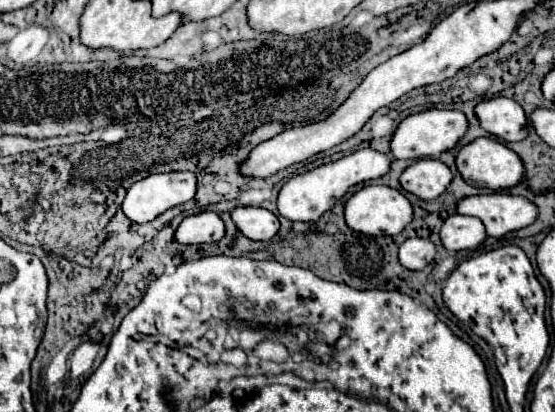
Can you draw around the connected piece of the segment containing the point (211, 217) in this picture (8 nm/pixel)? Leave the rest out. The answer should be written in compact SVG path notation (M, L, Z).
M203 211L197 215L189 215L181 221L175 231L175 241L183 245L193 243L215 243L225 235L223 221L213 211Z

